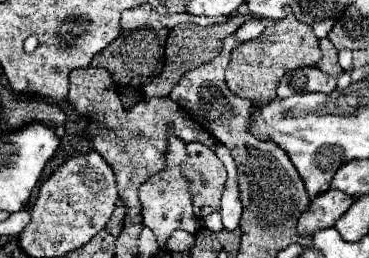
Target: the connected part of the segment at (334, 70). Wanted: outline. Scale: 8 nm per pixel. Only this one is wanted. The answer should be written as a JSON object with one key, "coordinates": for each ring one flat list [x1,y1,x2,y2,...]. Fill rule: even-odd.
{"coordinates":[[328,38,320,40,320,50,322,50,322,58,318,62,318,68,334,78,338,78,344,70,338,66,338,58,336,58,336,48,332,46,332,42,328,42]]}

